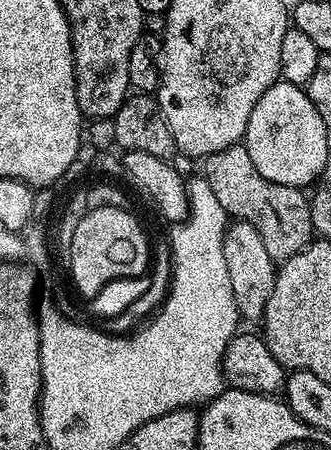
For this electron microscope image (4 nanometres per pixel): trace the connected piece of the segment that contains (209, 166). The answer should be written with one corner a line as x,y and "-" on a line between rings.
242,144
229,146
204,159
204,176
212,184
212,192
220,200
231,219
252,224
264,240
264,249
272,256
275,264
287,262
315,241
314,218
310,215
310,202
303,191
266,180
256,172
251,157

